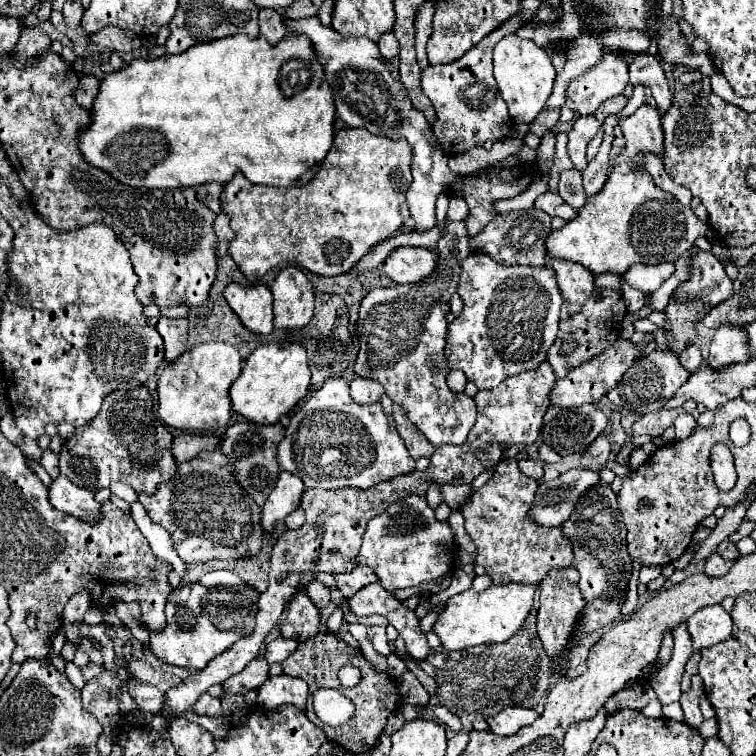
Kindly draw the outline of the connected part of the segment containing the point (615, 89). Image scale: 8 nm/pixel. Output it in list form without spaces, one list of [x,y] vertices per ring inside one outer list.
[[[605,51],[597,65],[569,81],[565,97],[577,105],[577,111],[583,111],[583,115],[593,115],[605,99],[623,93],[627,81],[627,63],[621,51]]]

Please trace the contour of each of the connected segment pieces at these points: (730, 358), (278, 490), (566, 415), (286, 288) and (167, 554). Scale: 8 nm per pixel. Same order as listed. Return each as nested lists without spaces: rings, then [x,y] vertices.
[[[719,327],[715,331],[711,353],[707,365],[711,369],[723,369],[735,363],[743,363],[749,359],[747,335],[741,327]]]
[[[285,471],[281,473],[275,489],[267,497],[263,511],[261,511],[263,531],[273,531],[279,521],[285,521],[285,517],[299,507],[303,489],[305,485],[303,481],[299,481],[299,477],[285,473]]]
[[[597,405],[561,409],[543,427],[543,441],[561,457],[583,453],[607,427],[607,415]]]
[[[283,267],[271,285],[271,293],[275,297],[273,313],[277,329],[299,329],[311,321],[315,293],[311,281],[299,267]]]
[[[139,501],[131,505],[131,513],[133,513],[133,521],[137,523],[139,531],[141,531],[143,537],[149,541],[149,545],[151,545],[155,557],[159,557],[159,559],[163,559],[163,561],[167,561],[167,563],[171,563],[171,567],[177,571],[177,575],[183,577],[183,575],[185,575],[185,563],[183,563],[183,561],[179,559],[179,555],[175,553],[173,541],[171,541],[169,533],[167,533],[161,525],[153,523],[153,521],[147,517],[147,511],[143,509],[143,505],[141,505]]]

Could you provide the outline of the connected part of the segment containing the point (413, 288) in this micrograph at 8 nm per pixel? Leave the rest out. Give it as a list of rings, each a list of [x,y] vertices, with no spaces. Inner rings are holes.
[[[447,221],[443,227],[443,235],[437,241],[433,253],[437,255],[435,271],[419,283],[413,285],[393,285],[387,289],[369,291],[359,309],[357,319],[357,337],[359,337],[359,353],[355,361],[355,373],[359,377],[371,377],[385,387],[385,393],[391,397],[395,405],[399,405],[407,419],[429,439],[431,445],[439,447],[443,443],[463,445],[471,427],[475,425],[475,401],[465,393],[455,393],[447,385],[447,361],[443,361],[445,349],[445,333],[447,333],[447,315],[449,315],[449,299],[457,293],[461,261],[471,255],[469,251],[469,233],[465,221]]]

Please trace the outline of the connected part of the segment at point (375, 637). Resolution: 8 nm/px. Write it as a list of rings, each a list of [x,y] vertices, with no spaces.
[[[369,627],[367,635],[369,635],[375,651],[381,653],[381,655],[387,655],[387,635],[385,635],[385,629],[383,627]]]

